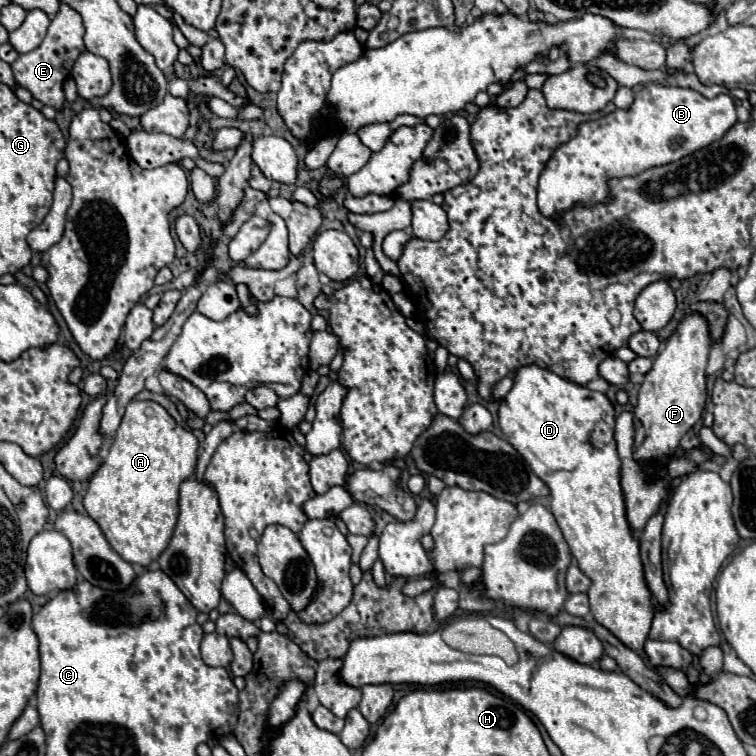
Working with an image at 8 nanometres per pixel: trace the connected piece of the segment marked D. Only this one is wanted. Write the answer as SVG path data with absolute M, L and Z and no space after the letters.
M536 363L520 367L512 381L512 389L498 407L498 425L506 435L506 441L526 459L530 469L550 489L550 511L574 559L578 561L578 567L592 579L588 597L596 623L604 625L626 647L638 651L644 657L642 645L650 631L654 603L648 587L644 585L638 541L632 537L626 521L620 489L620 459L614 441L614 405L606 399L606 395L558 377L556 373L550 373L546 367Z

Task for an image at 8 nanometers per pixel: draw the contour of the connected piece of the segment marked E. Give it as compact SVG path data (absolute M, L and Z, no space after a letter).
M60 5L58 13L50 21L48 33L46 33L44 41L40 43L40 47L30 51L30 53L20 55L12 63L12 71L14 71L16 83L20 87L28 89L34 95L34 99L38 99L42 105L50 105L56 111L62 111L62 107L64 107L62 83L70 75L70 69L72 69L76 57L80 57L80 53L84 53L82 37L84 37L82 17L74 9L70 9L68 5Z

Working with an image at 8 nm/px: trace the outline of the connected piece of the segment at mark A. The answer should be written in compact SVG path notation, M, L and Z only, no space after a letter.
M130 401L126 405L126 415L114 435L104 463L94 471L88 491L84 495L86 513L100 525L110 547L128 563L140 563L148 567L166 549L176 517L178 517L178 487L184 479L194 475L198 459L198 439L192 431L178 425L168 411L156 401Z

